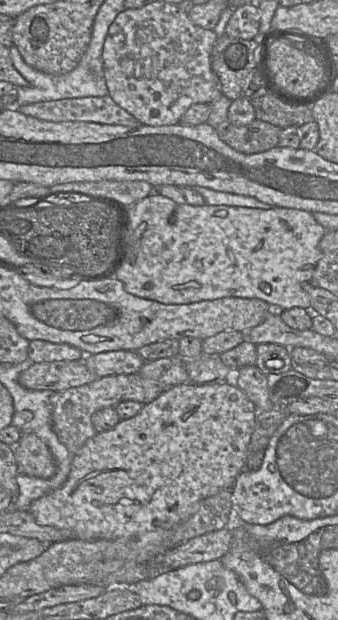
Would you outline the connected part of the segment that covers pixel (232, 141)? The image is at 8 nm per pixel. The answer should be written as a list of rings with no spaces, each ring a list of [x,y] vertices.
[[[255,119],[245,126],[226,123],[217,130],[220,139],[234,150],[255,154],[278,146],[281,128]]]

